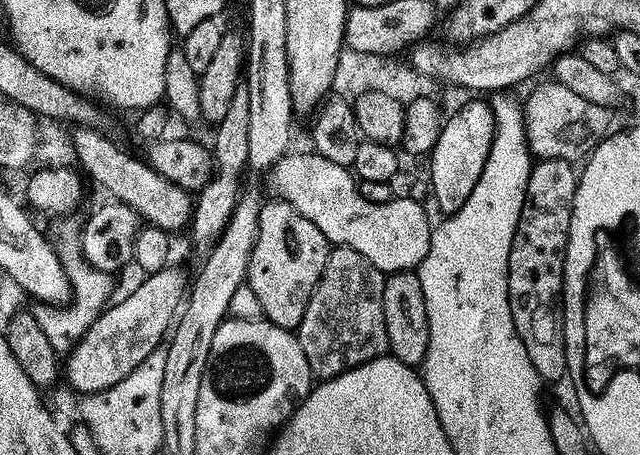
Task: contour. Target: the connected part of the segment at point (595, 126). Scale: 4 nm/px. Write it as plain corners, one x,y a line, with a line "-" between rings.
555,80
538,83
523,103
528,151
535,159
560,160
574,164
583,161
609,133
611,111
588,104

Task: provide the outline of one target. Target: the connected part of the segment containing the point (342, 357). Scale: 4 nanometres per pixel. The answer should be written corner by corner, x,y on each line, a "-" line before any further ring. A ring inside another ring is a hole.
336,246
329,251
326,266
318,278
316,289
313,290
310,302
306,306
306,314
302,314
302,322
298,329
302,354
306,354
306,362
313,377
331,380
333,376
376,360
389,351
386,314
382,314
382,290
385,279
385,273
378,271
374,262
362,258
358,250

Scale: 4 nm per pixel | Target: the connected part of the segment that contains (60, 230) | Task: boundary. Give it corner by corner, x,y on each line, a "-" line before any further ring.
62,220
57,222
60,223
55,226
54,234
51,233
50,240
63,268
68,272
68,280
72,284
72,299
63,306
40,302
31,309
31,312
37,319
38,325
42,326
42,331
50,340
53,348
56,349
57,353
64,354
71,349
76,341
84,337
86,330
104,311
109,303
108,295
112,292
113,277
107,272
100,272
98,269
92,268
87,261
81,258
79,250
80,228
78,224
62,223
64,222

